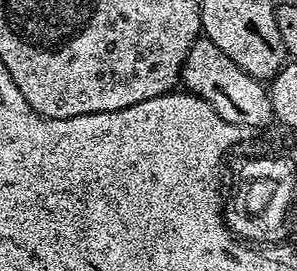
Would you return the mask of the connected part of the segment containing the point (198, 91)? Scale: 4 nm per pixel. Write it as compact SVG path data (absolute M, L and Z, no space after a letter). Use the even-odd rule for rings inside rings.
M200 37L191 44L183 62L182 86L192 91L195 99L204 99L225 121L229 121L232 128L251 127L247 129L263 129L273 123L271 113L271 97L268 88L260 80L249 73L245 73L213 41Z

